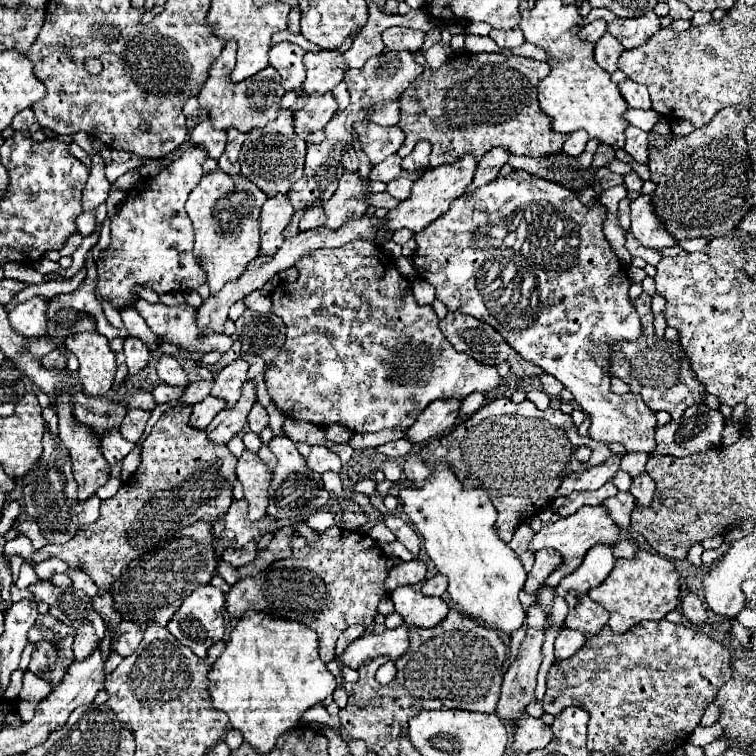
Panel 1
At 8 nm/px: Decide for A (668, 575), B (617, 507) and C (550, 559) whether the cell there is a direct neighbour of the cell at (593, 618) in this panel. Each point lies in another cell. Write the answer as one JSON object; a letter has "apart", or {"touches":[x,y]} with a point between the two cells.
{"A":{"touches":[601,605]},"B":"apart","C":"apart"}

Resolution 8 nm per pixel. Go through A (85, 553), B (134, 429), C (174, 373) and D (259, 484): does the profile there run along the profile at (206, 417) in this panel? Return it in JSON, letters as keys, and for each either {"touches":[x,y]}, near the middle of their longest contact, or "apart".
{"A":{"touches":[189,418]},"B":"apart","C":"apart","D":"apart"}

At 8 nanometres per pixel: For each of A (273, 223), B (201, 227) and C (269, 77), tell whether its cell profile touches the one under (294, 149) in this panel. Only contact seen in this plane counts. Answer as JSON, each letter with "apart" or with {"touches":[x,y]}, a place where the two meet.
{"A":{"touches":[278,194]},"B":{"touches":[255,184]},"C":{"touches":[266,123]}}

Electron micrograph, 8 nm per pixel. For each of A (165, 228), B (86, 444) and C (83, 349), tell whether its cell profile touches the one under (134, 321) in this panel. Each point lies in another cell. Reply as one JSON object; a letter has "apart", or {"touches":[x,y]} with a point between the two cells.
{"A":{"touches":[125,306]},"B":"apart","C":"apart"}

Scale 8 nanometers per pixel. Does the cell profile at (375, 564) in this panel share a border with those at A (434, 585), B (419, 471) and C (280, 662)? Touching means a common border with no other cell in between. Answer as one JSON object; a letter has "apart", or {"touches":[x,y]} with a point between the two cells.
{"A":"apart","B":"apart","C":{"touches":[292,620]}}

